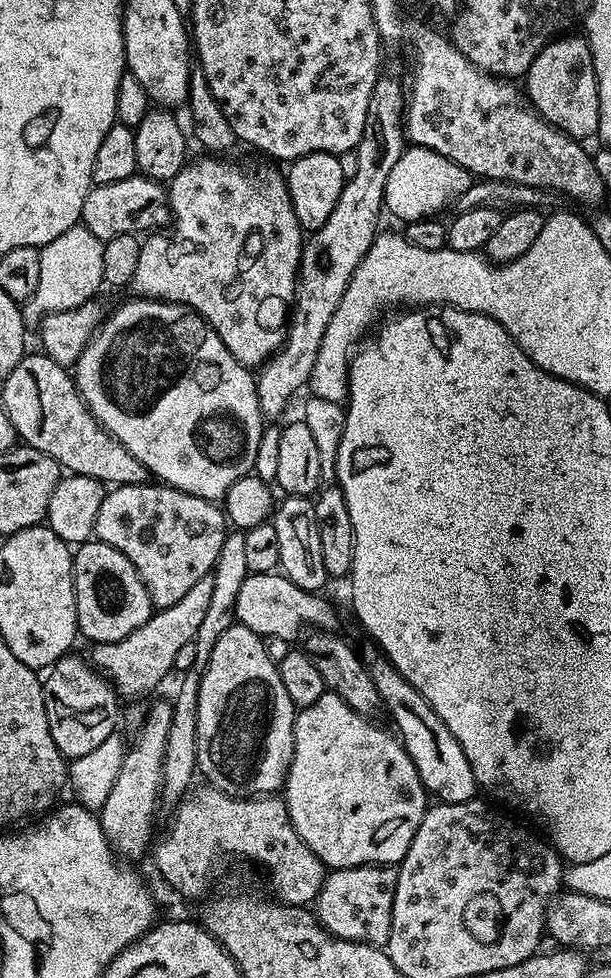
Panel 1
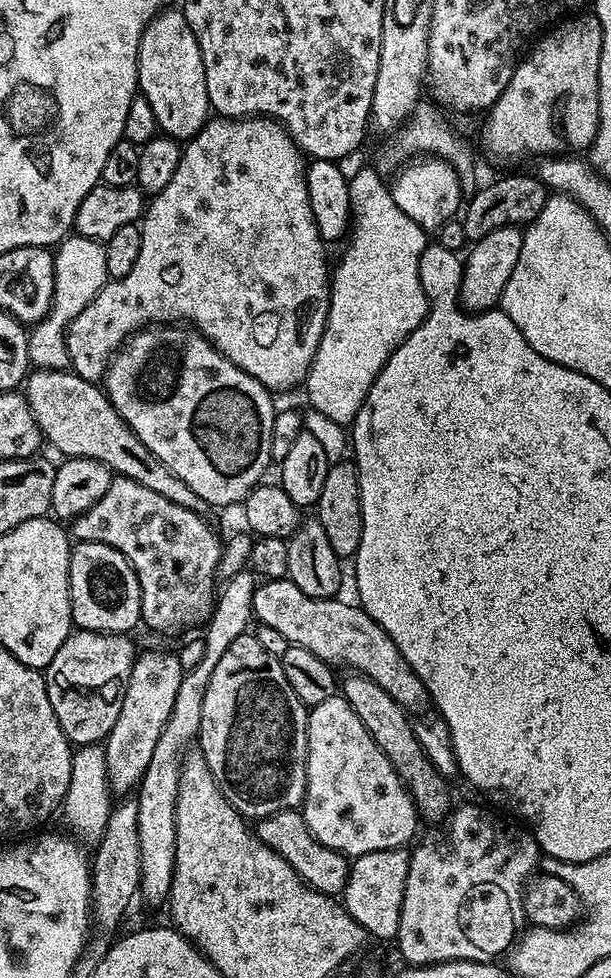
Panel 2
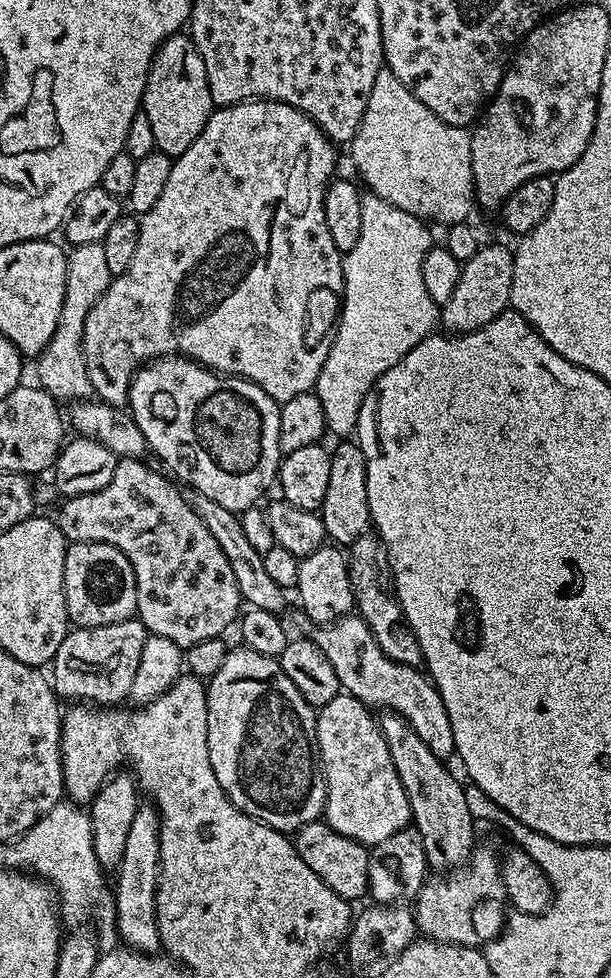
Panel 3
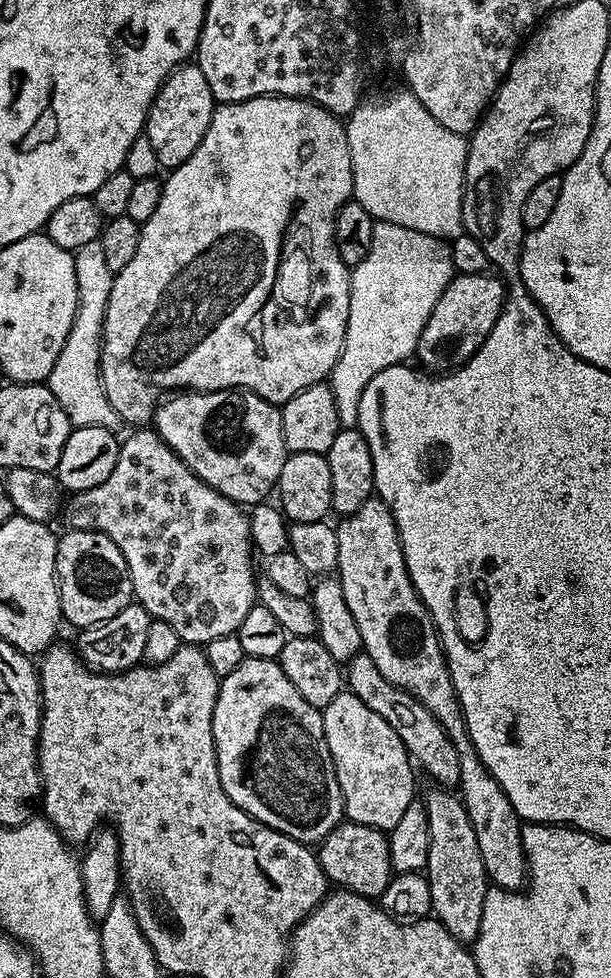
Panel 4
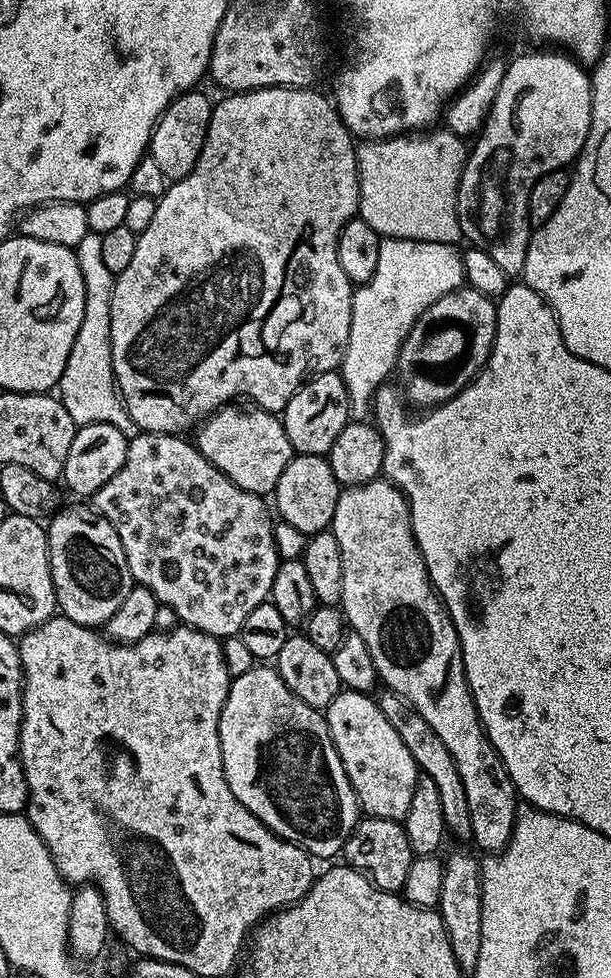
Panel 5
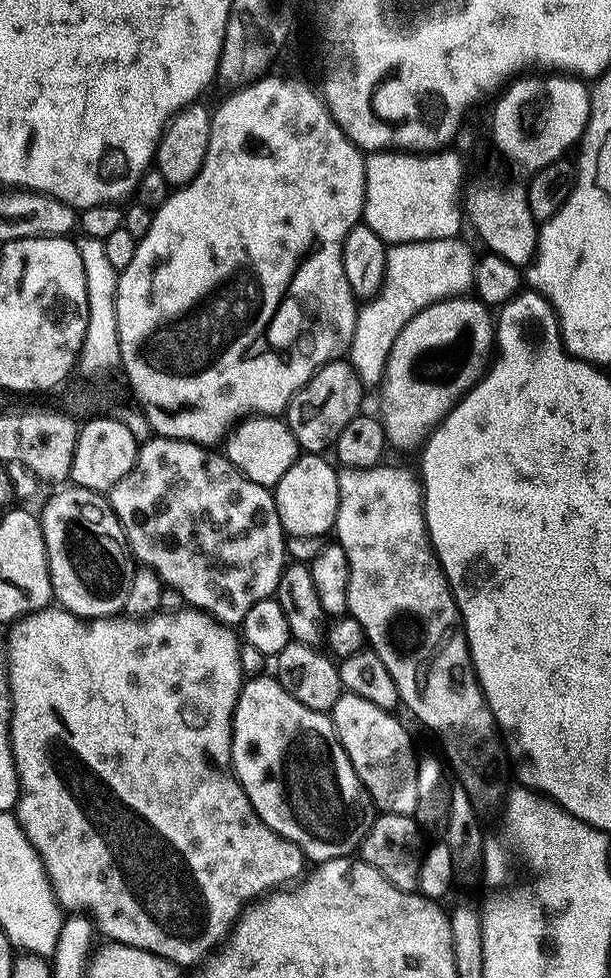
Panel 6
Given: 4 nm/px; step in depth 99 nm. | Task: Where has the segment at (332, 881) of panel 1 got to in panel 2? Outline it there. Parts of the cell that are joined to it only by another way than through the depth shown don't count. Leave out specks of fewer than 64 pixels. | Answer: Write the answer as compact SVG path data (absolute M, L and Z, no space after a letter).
M407 847L374 850L351 861L342 903L350 918L354 918L354 922L358 922L358 926L362 926L369 937L377 936L380 940L388 941L395 937L409 870L410 852Z

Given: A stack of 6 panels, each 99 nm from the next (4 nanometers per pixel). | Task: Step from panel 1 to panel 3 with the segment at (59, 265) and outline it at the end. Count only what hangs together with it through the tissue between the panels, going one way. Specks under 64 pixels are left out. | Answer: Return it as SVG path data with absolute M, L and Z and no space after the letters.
M78 244L67 253L66 298L62 302L62 314L54 330L54 338L46 350L35 357L36 376L39 387L58 402L84 402L93 395L90 378L86 378L86 358L82 354L82 334L86 330L86 318L94 310L94 302L113 282L104 257L102 246L98 244Z

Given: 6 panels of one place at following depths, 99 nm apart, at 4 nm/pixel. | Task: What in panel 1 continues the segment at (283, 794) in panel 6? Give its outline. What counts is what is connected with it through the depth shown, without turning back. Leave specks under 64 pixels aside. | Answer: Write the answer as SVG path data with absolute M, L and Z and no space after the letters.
M239 622L232 623L218 642L214 644L213 652L210 654L209 664L204 669L200 678L200 689L198 690L198 726L196 727L196 766L199 775L205 776L207 783L213 788L222 790L227 796L267 796L276 794L284 787L284 779L288 777L288 767L292 765L294 754L294 726L296 725L296 704L290 702L290 694L286 694L286 686L282 686L282 678L276 669L277 661L266 654L264 640L254 630L242 626Z

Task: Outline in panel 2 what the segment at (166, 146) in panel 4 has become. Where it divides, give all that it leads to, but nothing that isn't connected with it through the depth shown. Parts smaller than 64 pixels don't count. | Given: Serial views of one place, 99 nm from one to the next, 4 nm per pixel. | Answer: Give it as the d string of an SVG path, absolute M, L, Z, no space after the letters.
M179 7L165 8L146 26L138 46L138 78L140 79L139 95L144 96L146 102L150 102L157 129L163 135L187 142L203 130L210 119L210 105L206 94L206 70L202 66L202 50L198 46L198 38L194 38L194 30L190 30Z

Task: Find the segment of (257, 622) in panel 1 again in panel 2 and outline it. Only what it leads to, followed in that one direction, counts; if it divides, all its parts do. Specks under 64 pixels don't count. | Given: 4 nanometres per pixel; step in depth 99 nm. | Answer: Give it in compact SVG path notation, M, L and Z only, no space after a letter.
M265 579L256 585L252 615L260 624L278 630L278 634L282 634L282 638L286 638L289 645L302 646L302 650L310 650L310 654L318 654L318 658L322 658L327 664L333 666L341 664L342 667L348 668L344 670L351 670L357 676L365 676L378 682L378 686L382 686L382 690L386 690L386 694L390 694L390 698L394 698L394 702L401 704L409 713L415 714L420 711L423 713L425 711L423 708L429 707L430 704L428 691L426 686L422 686L422 678L414 674L410 662L402 658L402 650L394 646L390 634L386 634L386 630L382 630L382 626L378 626L378 622L374 622L374 618L370 618L370 614L366 614L359 603L347 604L346 601L340 599L310 598L310 594L302 594L302 590L298 590L298 586L294 586L292 580Z

